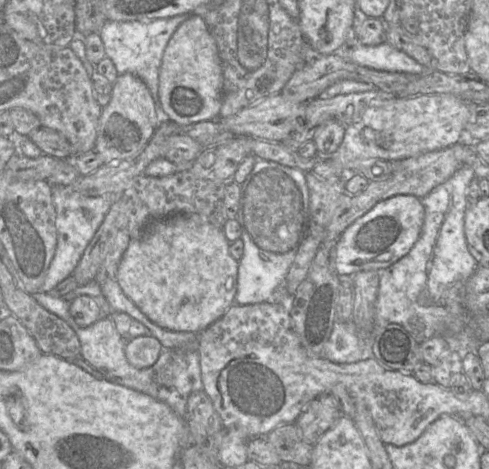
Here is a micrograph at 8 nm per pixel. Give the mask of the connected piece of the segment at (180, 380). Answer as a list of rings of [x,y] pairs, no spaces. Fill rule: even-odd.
[[[42,292],[32,296],[43,308],[64,320],[75,331],[81,344],[80,356],[99,371],[104,379],[147,394],[167,404],[179,417],[185,418],[190,394],[202,390],[200,355],[197,349],[163,349],[152,366],[137,369],[125,356],[128,340],[118,333],[110,317],[102,317],[88,327],[80,327],[70,314],[70,303],[64,298]]]

